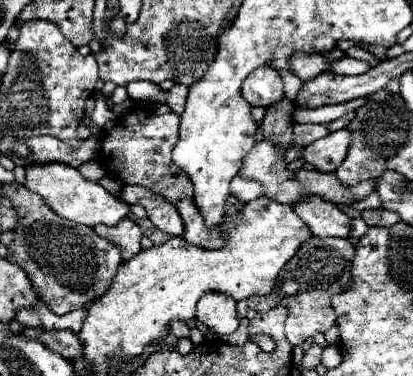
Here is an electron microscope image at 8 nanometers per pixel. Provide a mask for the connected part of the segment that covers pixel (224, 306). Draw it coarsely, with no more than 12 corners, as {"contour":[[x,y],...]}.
{"contour":[[204,294],[196,320],[214,334],[232,334],[240,320],[236,302]]}

